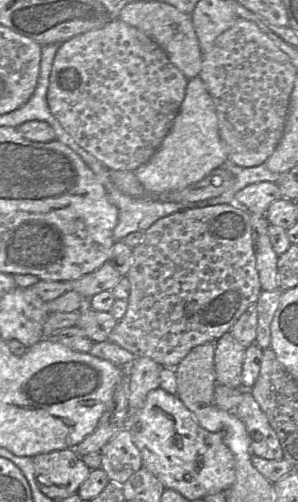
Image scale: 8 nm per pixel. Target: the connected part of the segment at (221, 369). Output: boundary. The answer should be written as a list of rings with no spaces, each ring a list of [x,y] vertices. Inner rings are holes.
[[[229,332],[216,341],[214,367],[217,384],[232,388],[242,386],[245,349]]]

